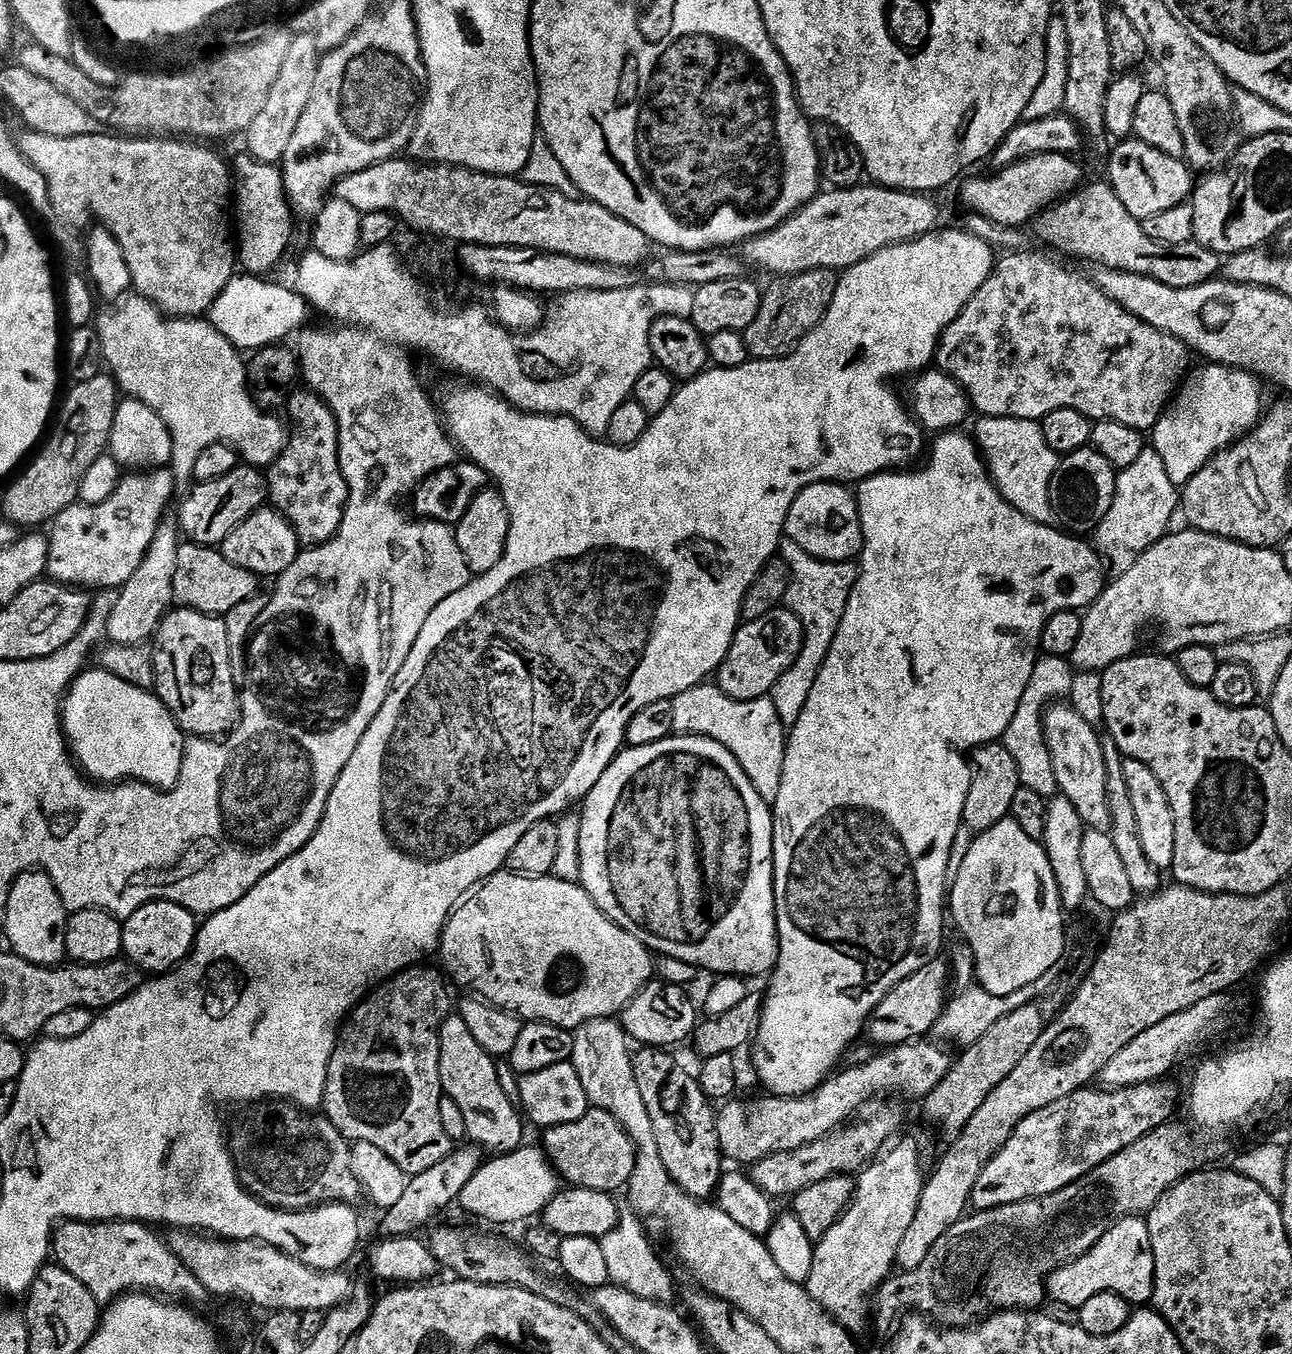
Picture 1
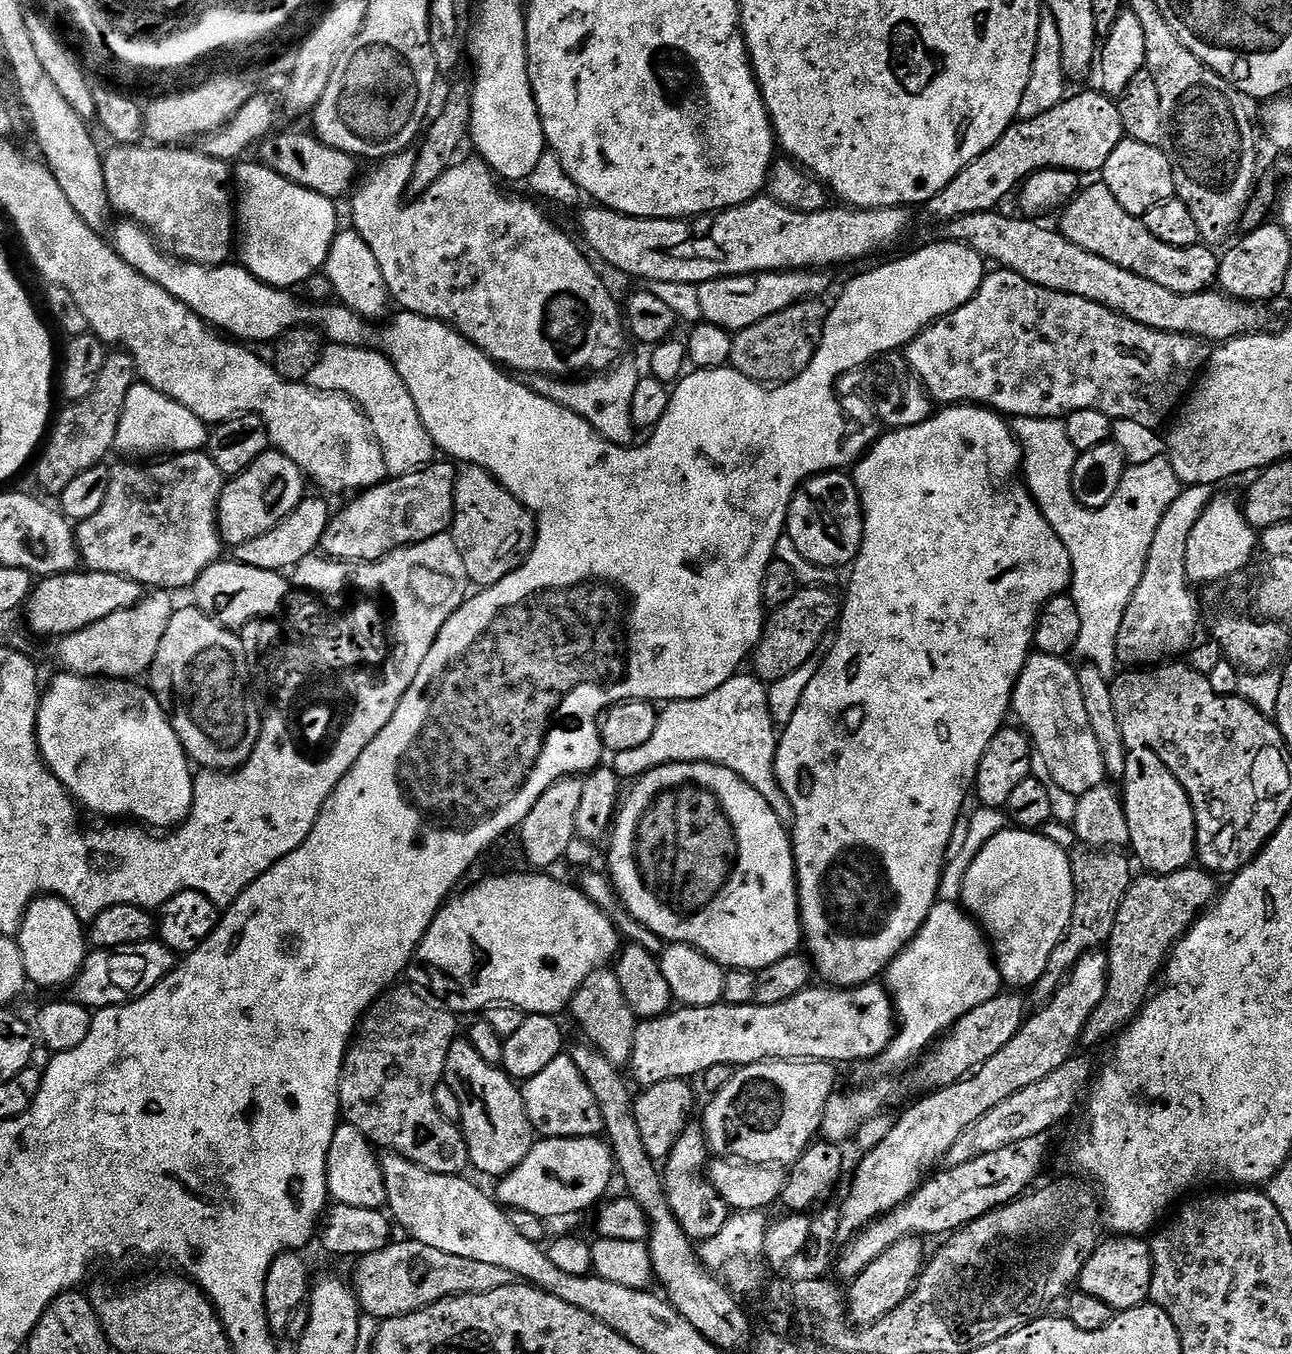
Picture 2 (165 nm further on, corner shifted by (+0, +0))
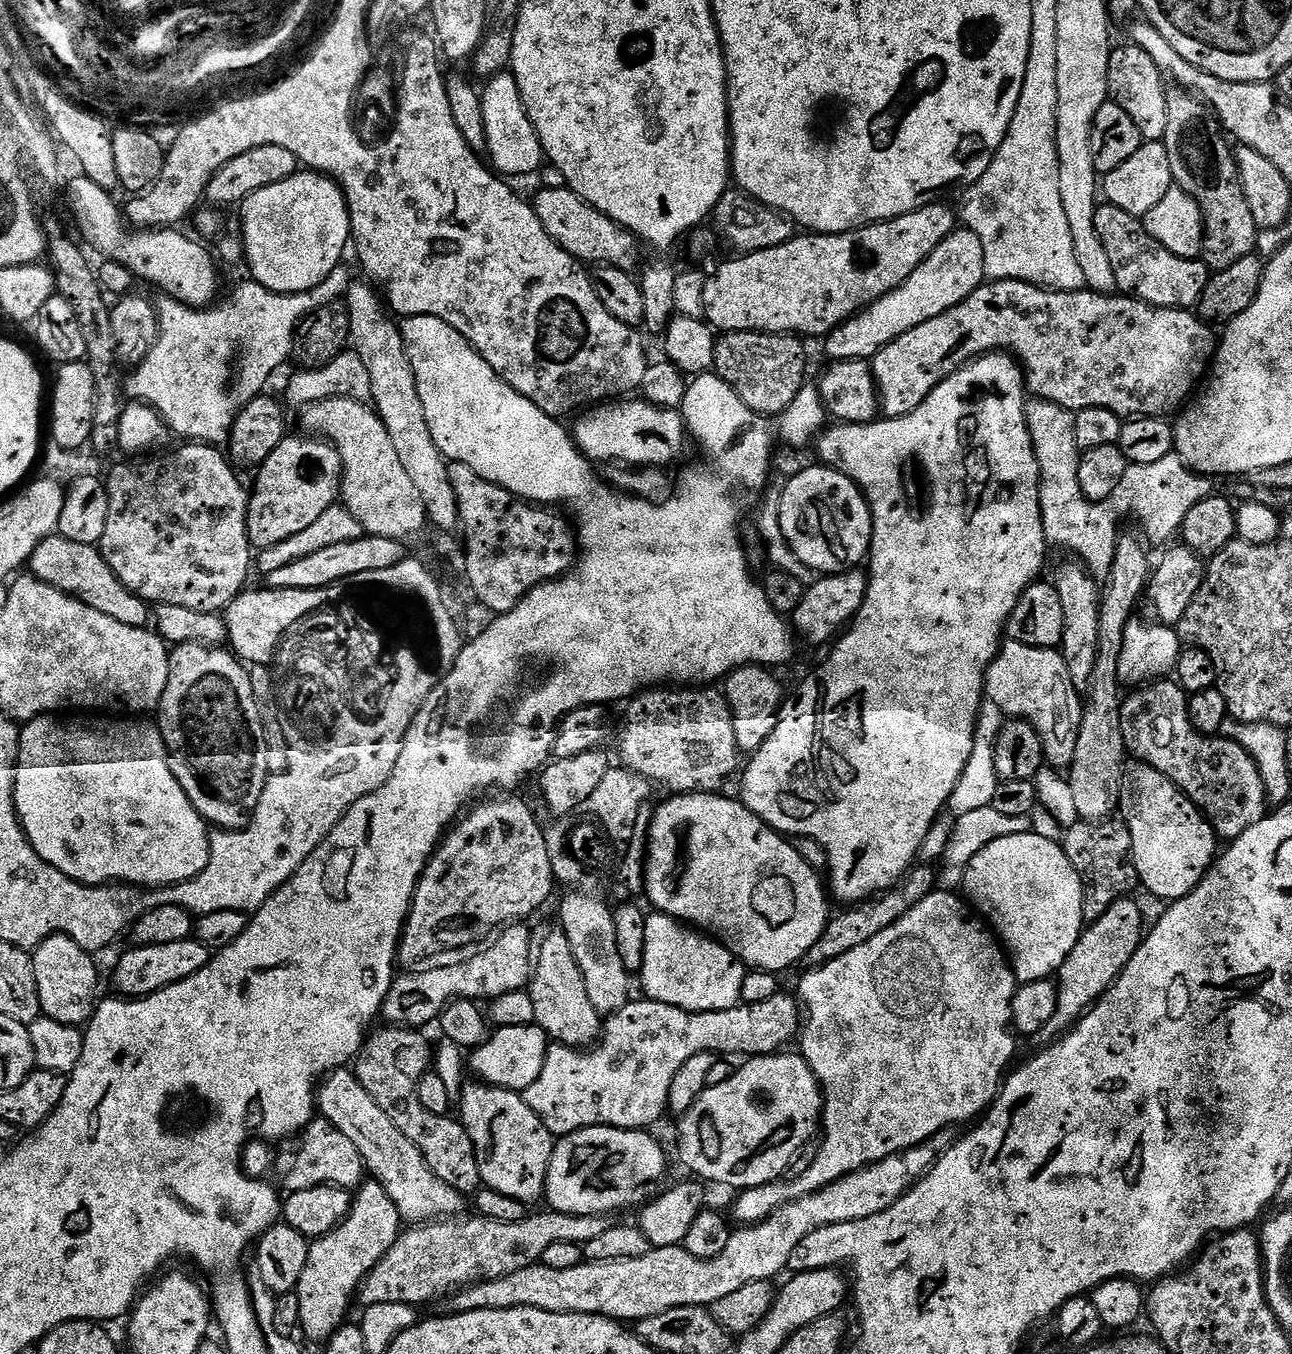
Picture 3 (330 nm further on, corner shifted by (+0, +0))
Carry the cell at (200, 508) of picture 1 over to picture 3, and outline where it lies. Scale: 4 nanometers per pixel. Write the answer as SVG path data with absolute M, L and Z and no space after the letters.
M285 435L284 440L259 465L256 485L248 498L248 540L257 549L269 548L310 526L337 503L342 492L344 463L328 442Z

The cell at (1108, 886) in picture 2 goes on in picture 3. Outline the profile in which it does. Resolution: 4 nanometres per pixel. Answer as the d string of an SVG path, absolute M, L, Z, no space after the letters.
M1084 818L1070 825L1063 835L1063 850L1084 882L1085 921L1102 918L1102 914L1106 914L1114 902L1125 899L1138 888L1136 867L1132 861L1130 830L1124 825L1123 819Z

